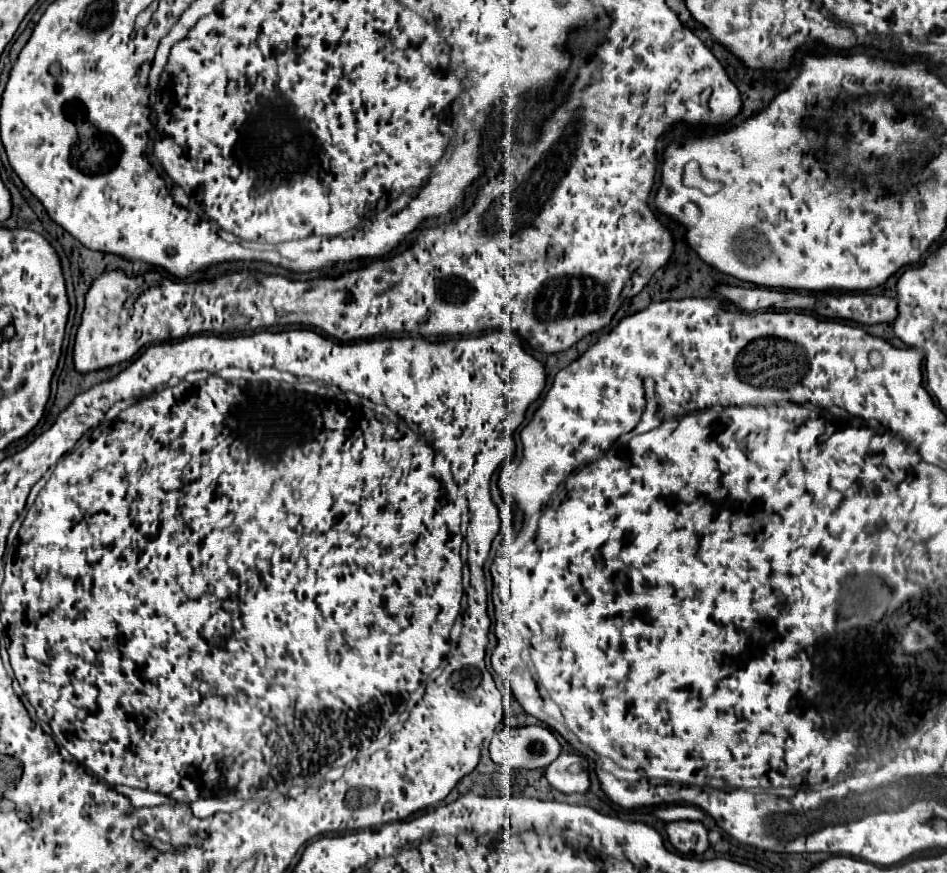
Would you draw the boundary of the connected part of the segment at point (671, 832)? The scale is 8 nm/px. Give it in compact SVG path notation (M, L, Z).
M689 820L669 822L667 836L669 842L675 846L675 850L685 856L701 856L709 848L707 828L703 826L703 822L689 822Z

